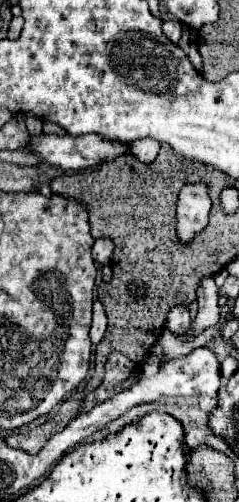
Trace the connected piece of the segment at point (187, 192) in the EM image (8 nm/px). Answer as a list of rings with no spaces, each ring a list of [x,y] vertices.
[[[204,184],[184,186],[178,200],[178,236],[180,240],[190,242],[198,230],[206,226],[210,212],[210,198]]]

